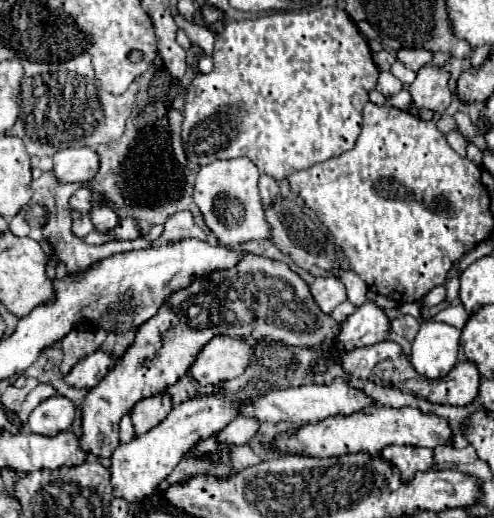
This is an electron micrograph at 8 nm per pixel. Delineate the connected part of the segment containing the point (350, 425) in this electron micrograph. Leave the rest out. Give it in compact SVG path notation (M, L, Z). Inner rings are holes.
M374 408L370 412L356 412L350 416L330 416L326 420L306 424L296 434L286 434L278 438L280 450L288 452L306 452L308 456L344 456L356 452L368 452L372 456L380 454L384 446L390 444L410 444L410 446L424 446L424 448L438 448L452 442L452 428L446 418L436 414L426 414L418 408Z

